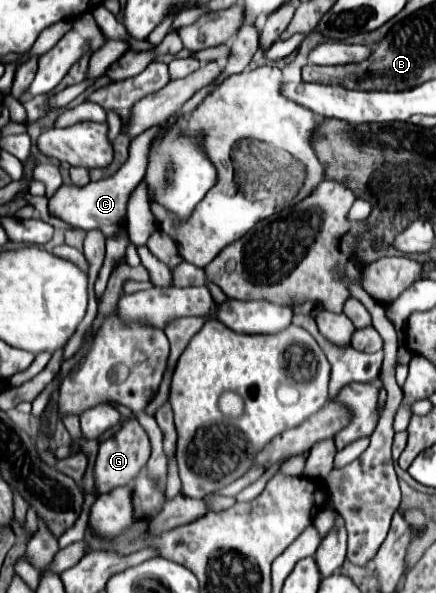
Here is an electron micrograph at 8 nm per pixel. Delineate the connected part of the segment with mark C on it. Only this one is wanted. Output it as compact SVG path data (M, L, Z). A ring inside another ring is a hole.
M152 126L152 128L144 130L140 136L132 138L132 142L130 142L130 156L128 156L126 164L124 164L114 176L110 176L110 178L106 178L106 180L100 180L100 182L90 182L90 184L84 186L84 188L78 188L78 186L60 186L60 188L48 198L48 212L50 212L50 216L54 216L54 218L58 218L58 220L62 220L62 222L66 222L66 224L70 224L70 226L74 226L74 228L80 228L80 230L102 230L106 238L114 236L114 234L120 230L122 218L126 216L126 202L128 202L130 192L132 192L132 190L138 186L138 182L144 178L144 168L148 166L148 144L152 144L152 136L156 136L156 128L160 128L160 126Z

